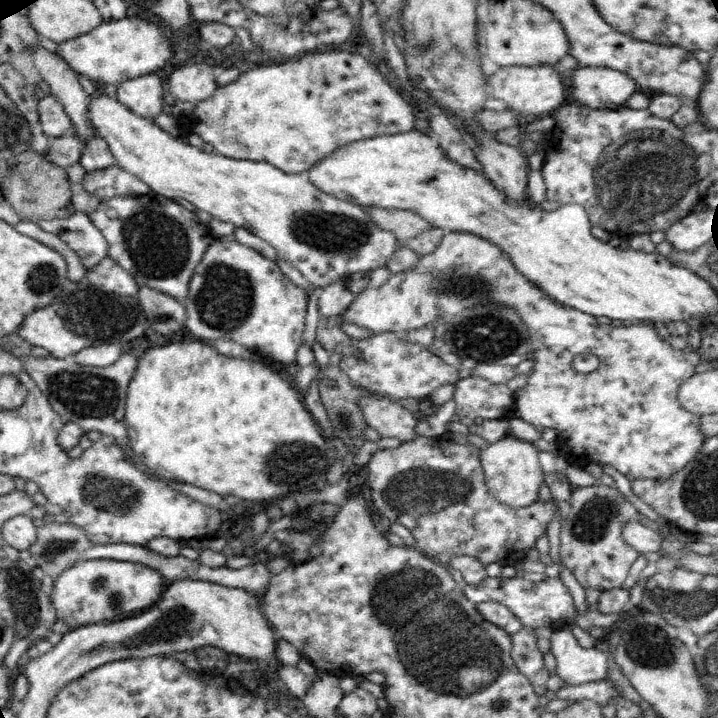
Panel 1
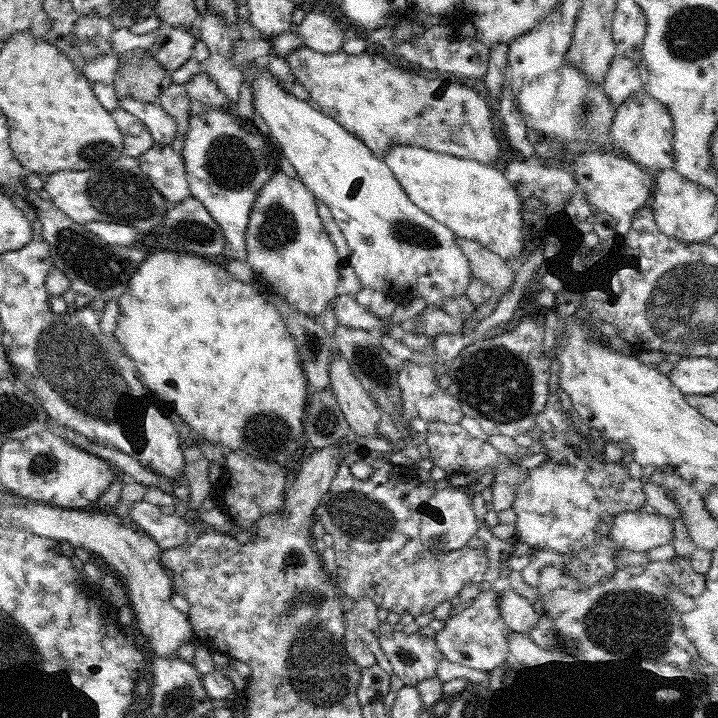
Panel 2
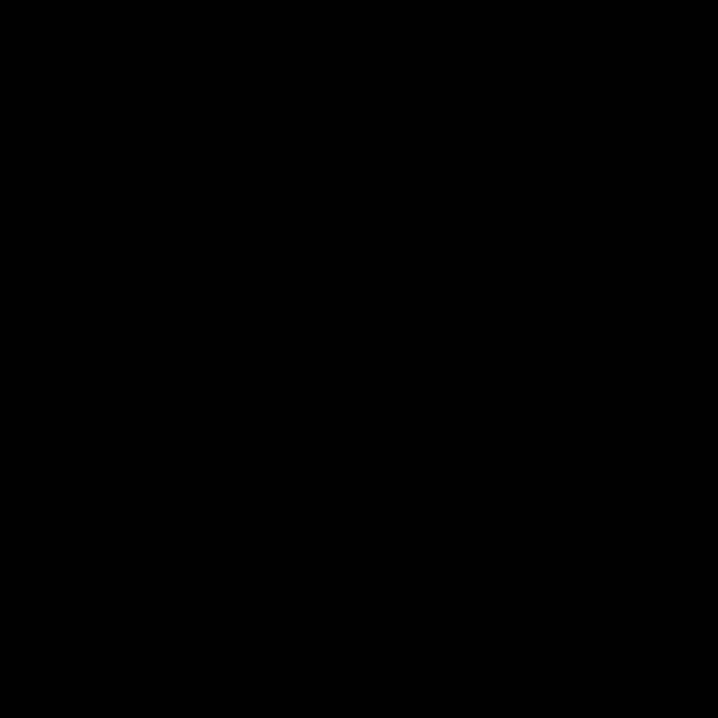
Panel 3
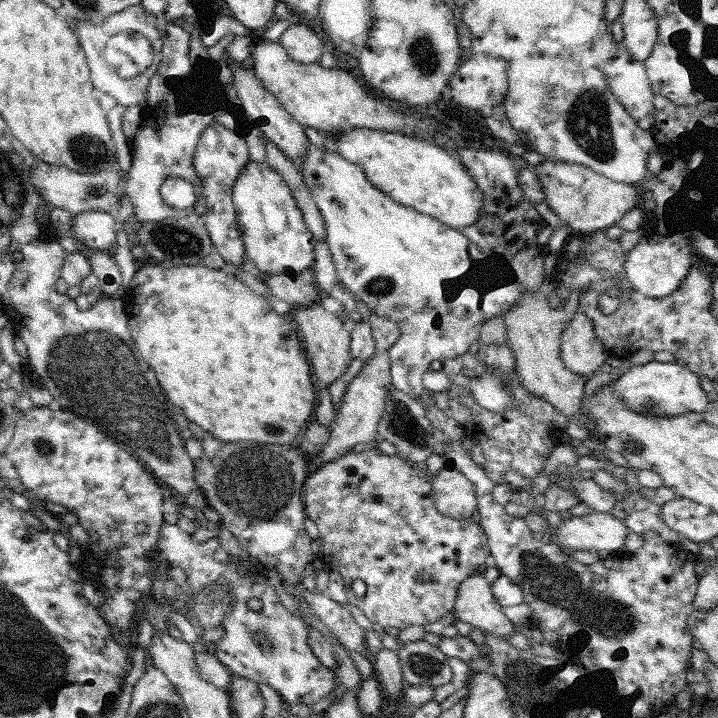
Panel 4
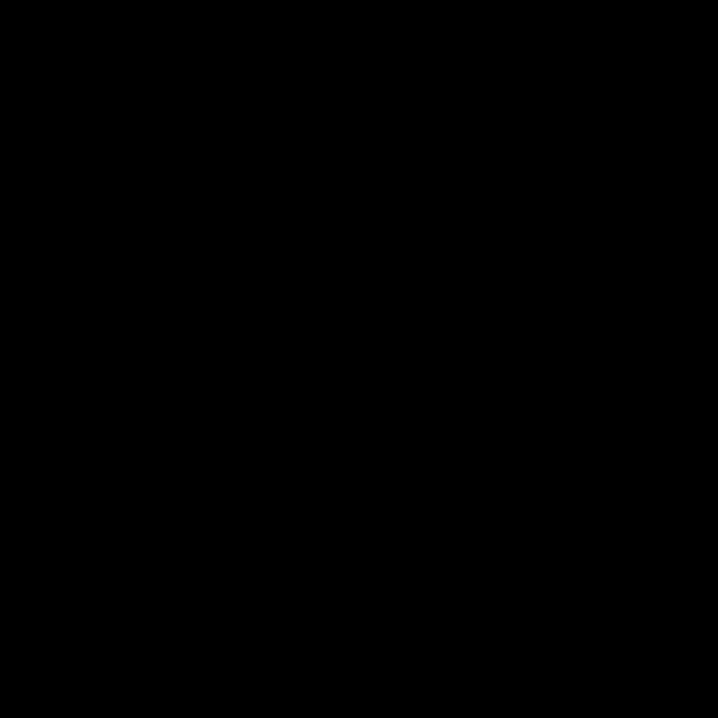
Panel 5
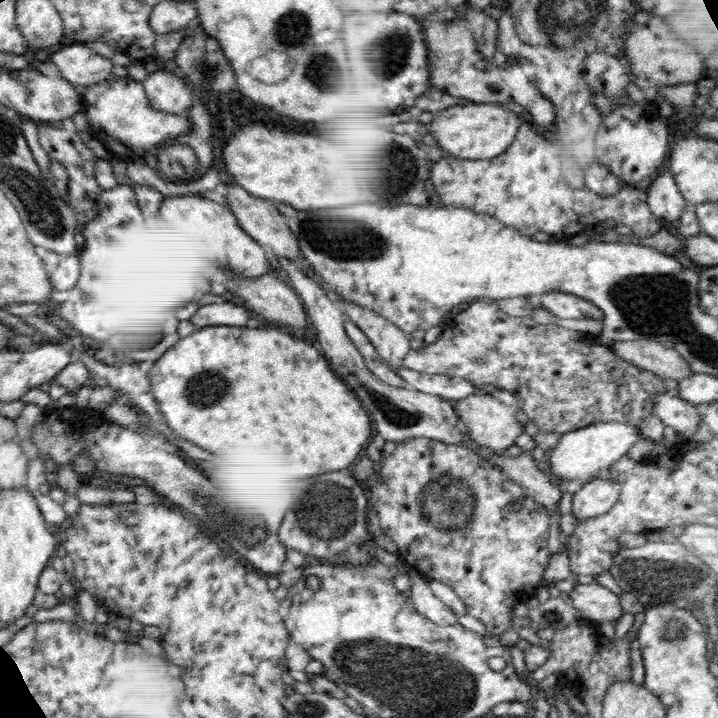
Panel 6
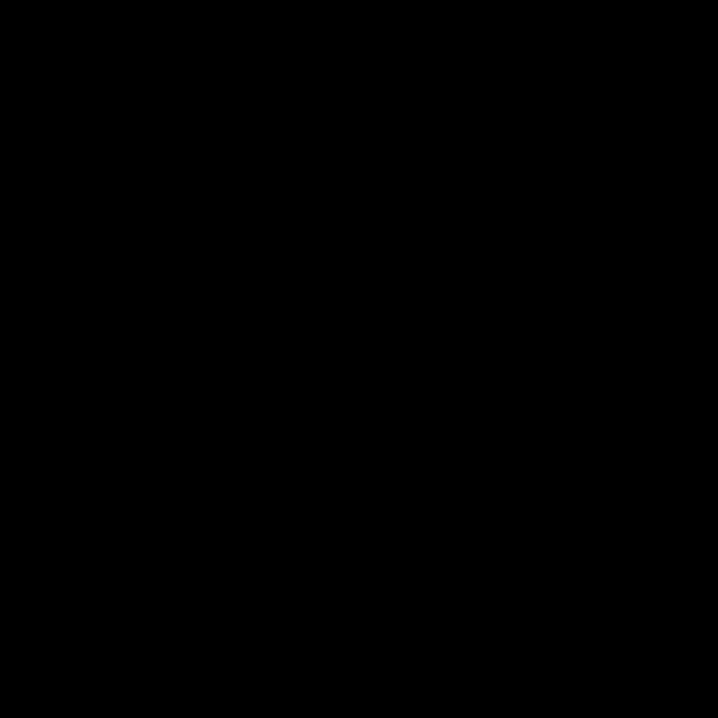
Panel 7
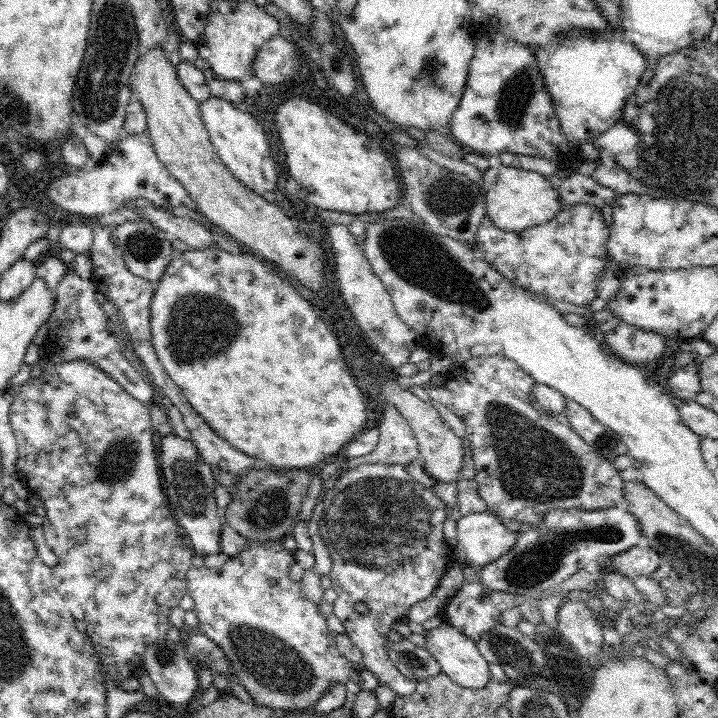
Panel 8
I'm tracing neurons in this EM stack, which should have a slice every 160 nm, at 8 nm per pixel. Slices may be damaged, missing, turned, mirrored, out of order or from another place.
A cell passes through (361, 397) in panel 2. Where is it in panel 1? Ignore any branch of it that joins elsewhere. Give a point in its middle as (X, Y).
(389, 419)

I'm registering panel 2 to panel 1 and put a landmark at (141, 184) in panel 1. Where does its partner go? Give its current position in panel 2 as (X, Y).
(240, 102)

